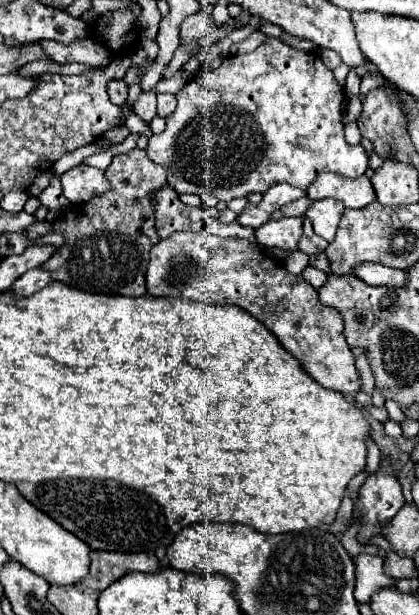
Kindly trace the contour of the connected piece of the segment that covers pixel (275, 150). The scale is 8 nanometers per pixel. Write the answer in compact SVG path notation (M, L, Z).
M269 38L249 54L225 56L221 66L195 76L177 92L177 108L165 118L165 132L149 138L147 156L165 166L167 182L177 194L211 192L229 202L251 192L265 192L279 182L307 190L321 172L359 178L369 166L363 146L349 146L343 136L341 102L345 94L333 72L317 54L295 50L279 38Z

